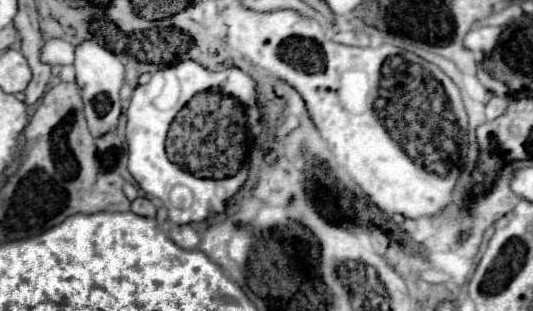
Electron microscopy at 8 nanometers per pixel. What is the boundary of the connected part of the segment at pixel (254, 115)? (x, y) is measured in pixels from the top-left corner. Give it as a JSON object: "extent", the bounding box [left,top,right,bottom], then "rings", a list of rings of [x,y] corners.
{"extent":[127,60,267,224],"rings":[[[185,60],[175,64],[161,66],[147,84],[137,86],[131,104],[127,110],[127,144],[129,144],[129,172],[135,178],[135,182],[145,190],[145,194],[159,198],[163,206],[169,212],[169,220],[175,224],[191,224],[191,222],[203,222],[207,218],[223,214],[229,206],[235,204],[237,192],[243,188],[249,168],[241,168],[235,176],[225,180],[203,180],[195,178],[189,172],[183,172],[171,160],[165,152],[165,136],[167,128],[173,122],[175,114],[201,90],[207,88],[219,88],[225,94],[233,94],[241,104],[247,108],[247,128],[251,136],[261,136],[267,132],[267,126],[261,118],[261,106],[257,102],[257,84],[255,80],[243,72],[241,68],[227,68],[219,72],[211,72],[205,66]]]}

